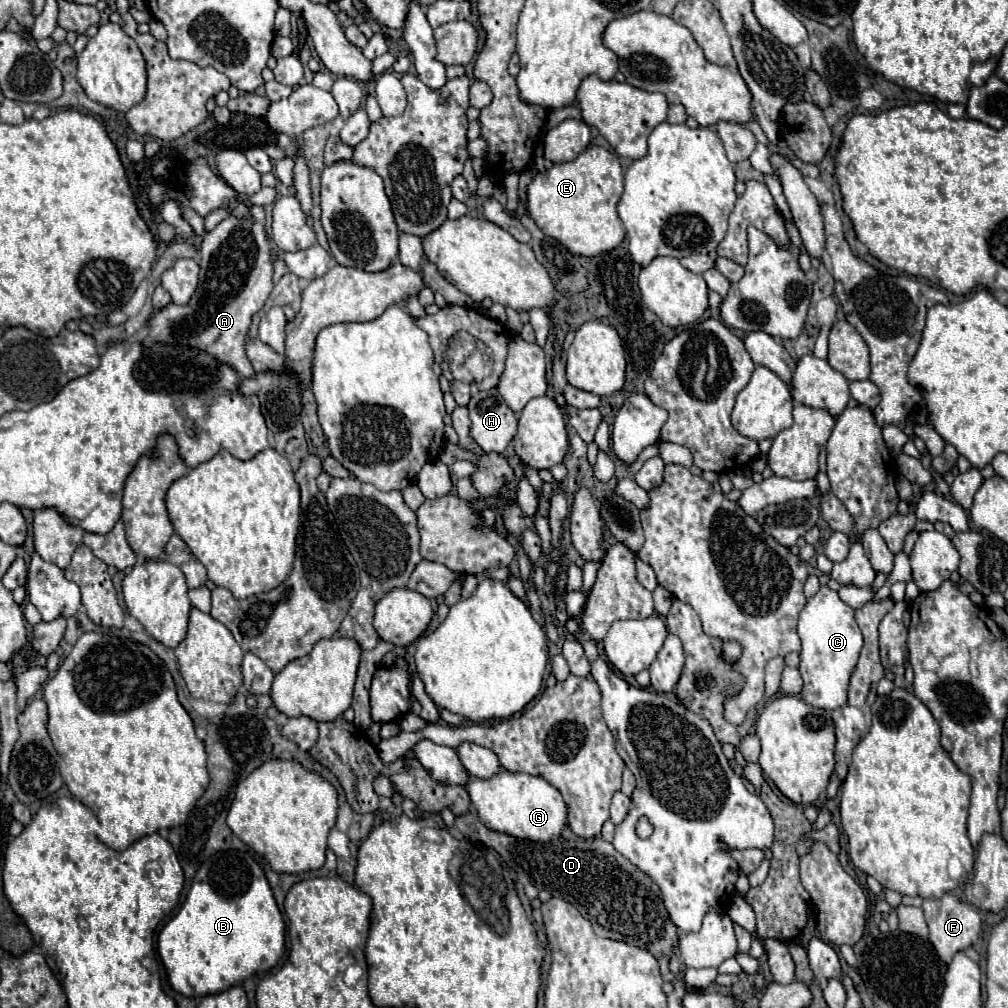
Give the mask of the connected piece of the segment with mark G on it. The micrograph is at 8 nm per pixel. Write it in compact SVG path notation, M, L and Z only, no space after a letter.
M501 770L489 780L473 776L467 782L467 792L471 796L473 806L477 808L481 822L491 830L505 832L521 840L547 842L559 838L563 828L567 826L567 804L561 792L539 776L511 774L507 770Z

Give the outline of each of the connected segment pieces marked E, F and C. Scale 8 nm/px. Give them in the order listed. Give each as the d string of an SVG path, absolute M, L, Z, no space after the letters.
M591 146L579 154L577 160L565 164L553 164L551 168L537 172L527 186L527 214L535 224L551 238L559 240L571 254L579 256L599 256L601 252L613 250L623 242L625 228L617 214L617 204L623 194L623 170L619 158L601 146Z
M943 894L941 898L925 898L923 910L925 910L927 924L929 924L929 940L931 940L933 948L937 950L937 956L943 962L949 964L957 952L961 952L977 942L977 938L981 934L981 918L979 918L975 906L959 900L953 894Z
M821 586L819 592L809 598L805 608L801 610L797 632L801 638L801 698L807 704L823 710L835 710L845 706L849 678L855 670L863 646L863 636L859 632L859 626L855 624L855 612L837 596L837 592L829 590L829 586Z

